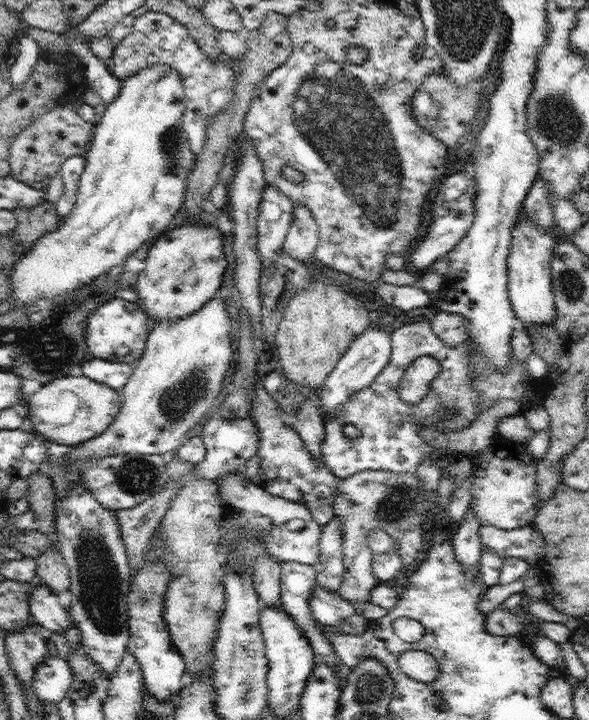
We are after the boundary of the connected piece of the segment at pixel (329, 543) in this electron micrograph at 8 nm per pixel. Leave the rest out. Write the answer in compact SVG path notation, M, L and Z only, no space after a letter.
M333 516L332 520L323 527L319 540L320 556L316 560L317 584L337 592L342 584L344 570L344 552L342 552L342 520L340 516Z

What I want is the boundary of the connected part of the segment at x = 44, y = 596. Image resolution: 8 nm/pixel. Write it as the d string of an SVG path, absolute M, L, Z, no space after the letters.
M34 580L35 586L30 594L30 613L40 627L50 630L54 635L64 635L71 626L71 612L60 604L56 595L48 586Z

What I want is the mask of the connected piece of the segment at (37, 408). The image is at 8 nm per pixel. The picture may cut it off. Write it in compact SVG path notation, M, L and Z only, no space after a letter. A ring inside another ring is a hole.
M70 375L43 383L37 392L28 397L28 406L22 413L36 434L42 434L51 443L76 447L104 432L115 420L120 407L122 398L118 390L84 375Z

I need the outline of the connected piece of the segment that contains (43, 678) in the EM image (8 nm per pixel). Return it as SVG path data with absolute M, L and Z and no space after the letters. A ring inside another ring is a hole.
M48 656L44 663L36 666L36 672L34 674L32 685L34 693L38 696L44 704L58 704L60 700L67 696L67 691L73 682L73 672L70 669L68 660L64 658L55 658Z

